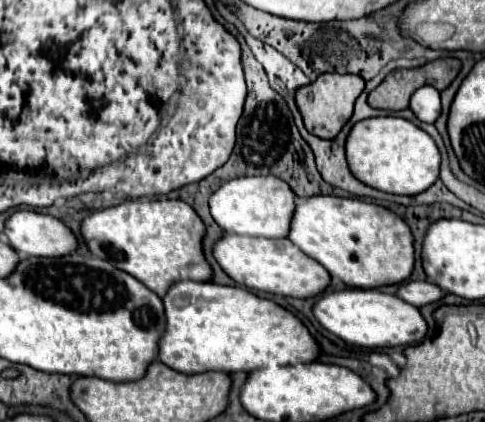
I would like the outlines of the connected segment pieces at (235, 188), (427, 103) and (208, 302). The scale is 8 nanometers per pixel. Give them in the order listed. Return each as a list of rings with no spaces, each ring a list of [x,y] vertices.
[[[274,175],[268,177],[236,177],[222,183],[210,195],[210,215],[228,233],[252,237],[286,237],[296,205],[292,189]]]
[[[426,85],[422,89],[418,89],[412,99],[410,99],[410,109],[414,111],[414,115],[424,121],[424,123],[434,123],[440,117],[442,105],[440,105],[440,93]]]
[[[178,281],[162,297],[166,329],[158,341],[158,361],[174,371],[188,375],[204,371],[254,371],[268,365],[294,365],[308,363],[318,357],[318,345],[308,333],[308,329],[286,309],[270,299],[256,297],[242,287],[224,287],[210,281]]]

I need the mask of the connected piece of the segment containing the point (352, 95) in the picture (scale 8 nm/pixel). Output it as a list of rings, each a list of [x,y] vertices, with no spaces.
[[[324,73],[314,83],[298,89],[296,93],[296,105],[302,113],[304,125],[312,135],[318,135],[320,139],[334,139],[340,129],[348,123],[354,111],[354,101],[364,91],[364,79],[354,75],[338,75],[338,73]]]

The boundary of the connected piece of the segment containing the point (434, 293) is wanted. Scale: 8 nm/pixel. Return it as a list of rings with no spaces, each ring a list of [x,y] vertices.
[[[406,281],[398,287],[398,293],[396,293],[402,301],[410,303],[410,305],[416,305],[416,307],[422,307],[426,303],[434,303],[438,301],[444,291],[430,283],[430,281]]]

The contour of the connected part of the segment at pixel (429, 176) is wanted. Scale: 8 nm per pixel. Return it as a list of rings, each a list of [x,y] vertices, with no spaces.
[[[374,117],[358,121],[346,141],[350,171],[366,185],[394,195],[418,195],[438,181],[440,149],[434,139],[414,123],[400,117]]]

